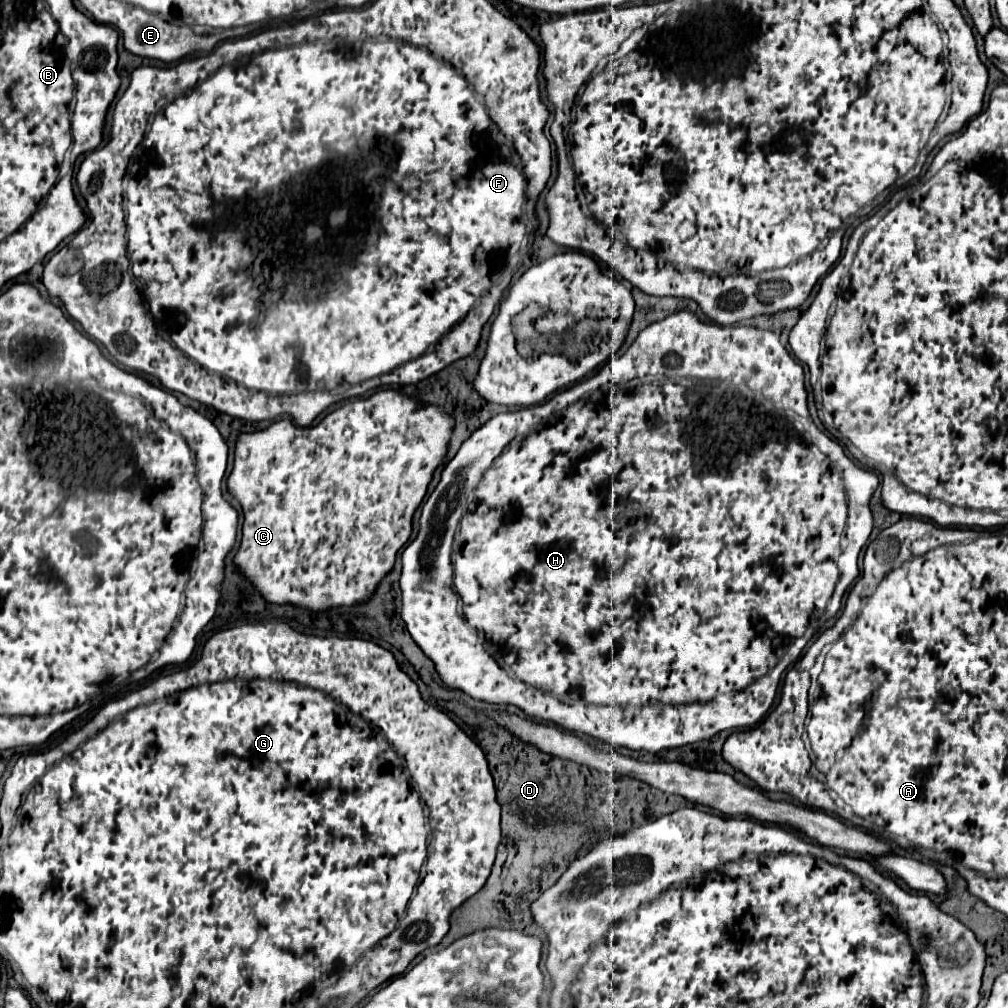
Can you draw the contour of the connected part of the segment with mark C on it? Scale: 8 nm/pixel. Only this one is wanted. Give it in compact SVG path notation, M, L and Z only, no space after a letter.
M392 389L378 391L370 397L350 401L330 415L326 415L318 425L314 427L298 427L288 419L272 423L268 429L256 431L256 433L244 433L236 441L236 459L234 469L228 477L228 489L230 493L240 501L244 511L244 525L242 525L242 543L234 557L234 563L240 567L240 571L246 575L248 581L254 583L254 587L264 595L266 601L272 603L294 603L308 607L312 611L324 611L336 605L354 605L362 603L374 593L382 577L394 567L394 559L398 549L408 541L412 533L412 515L416 507L422 503L428 483L432 479L434 469L440 465L442 457L446 455L446 443L450 441L450 419L442 415L436 407L422 407L414 403L414 399L406 399L406 395L400 395Z

